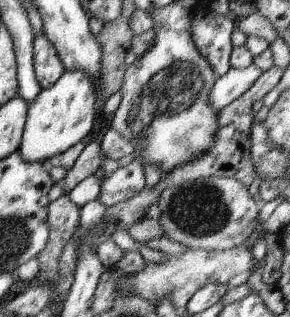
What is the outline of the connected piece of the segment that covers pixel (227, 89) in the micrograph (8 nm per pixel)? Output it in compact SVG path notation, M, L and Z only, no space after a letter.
M253 64L243 70L231 68L227 74L217 78L215 84L211 86L211 94L209 94L211 108L219 114L227 104L231 104L235 98L239 98L245 90L249 90L261 74L263 74L263 70Z

